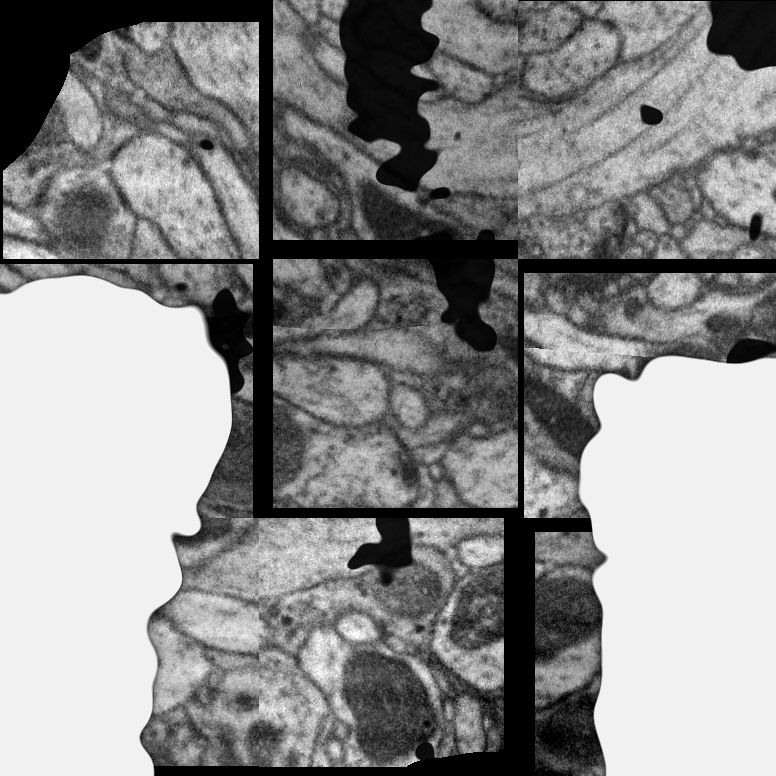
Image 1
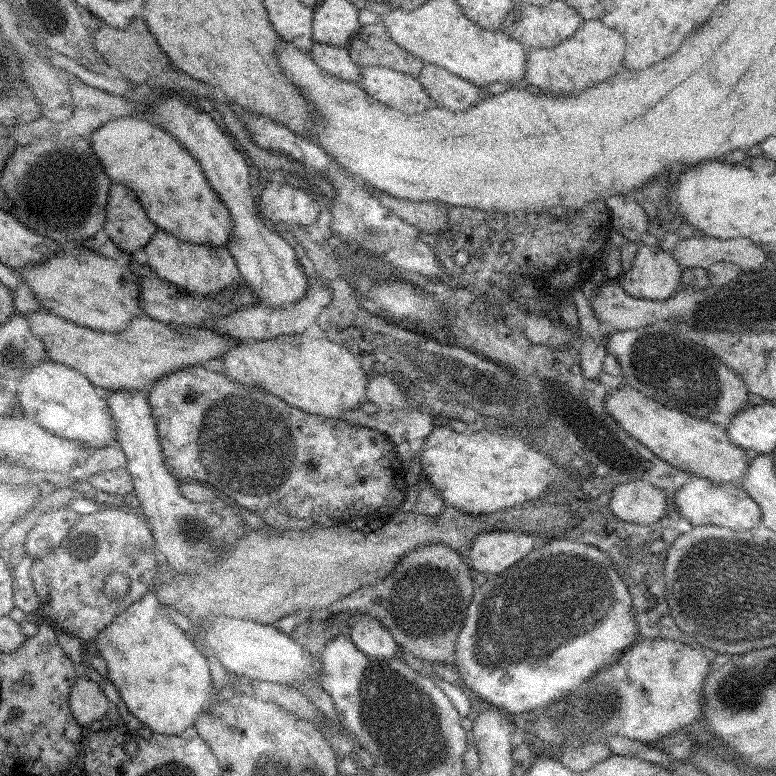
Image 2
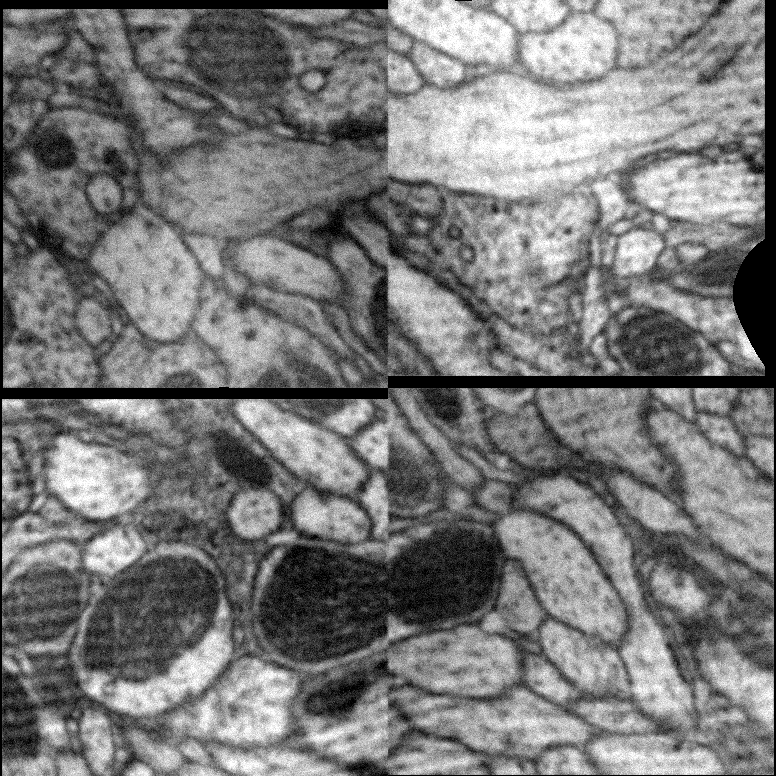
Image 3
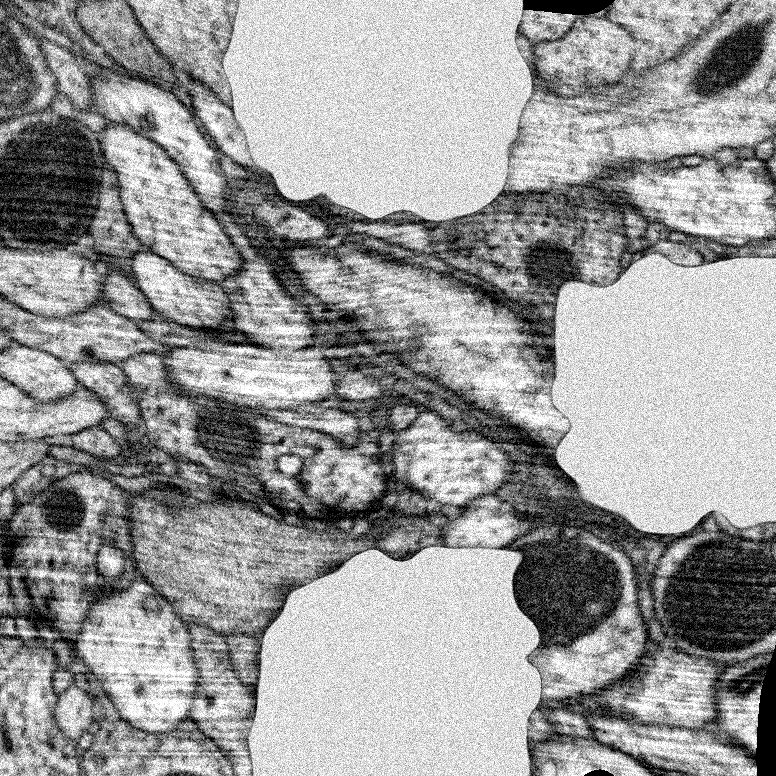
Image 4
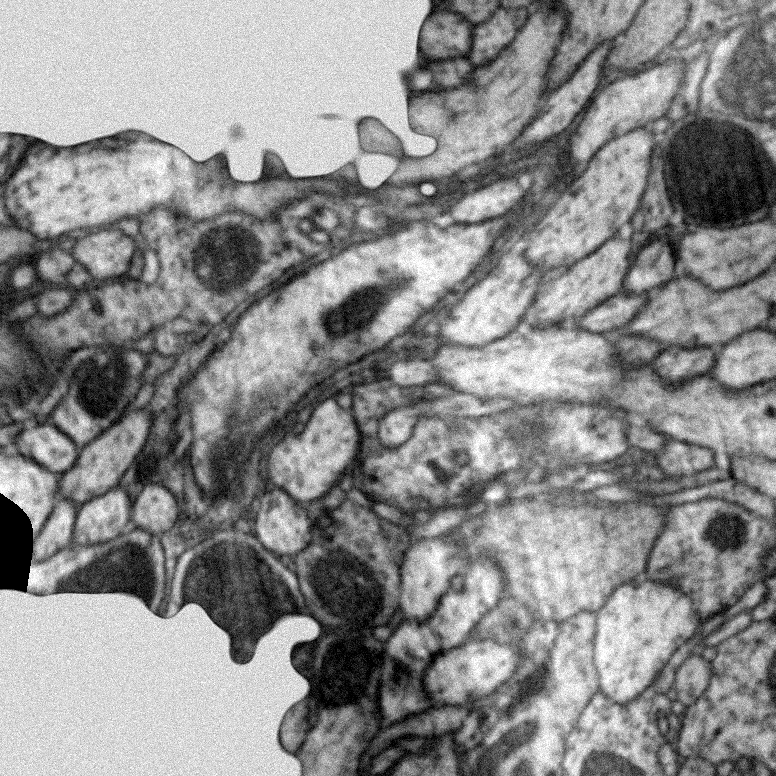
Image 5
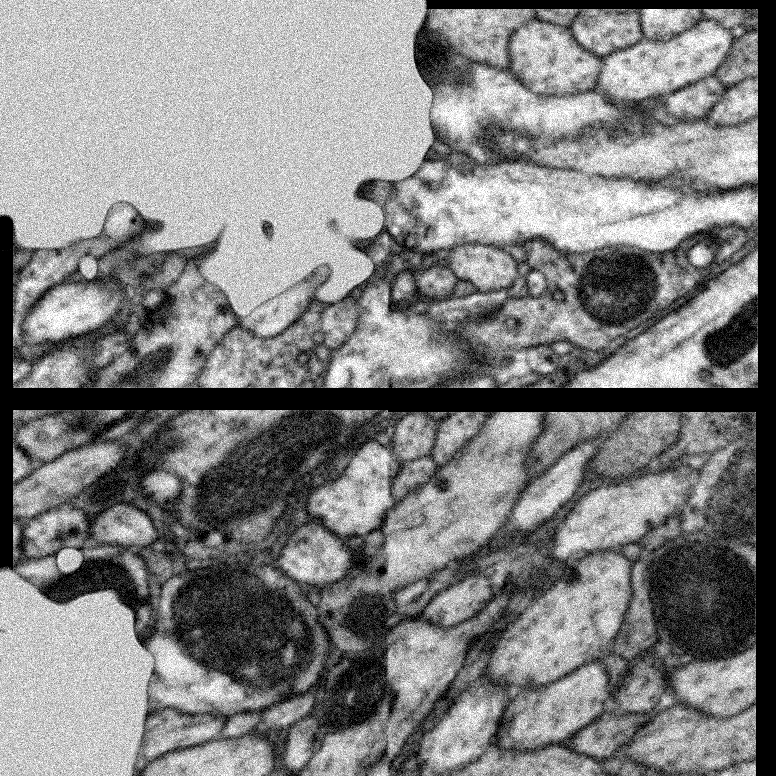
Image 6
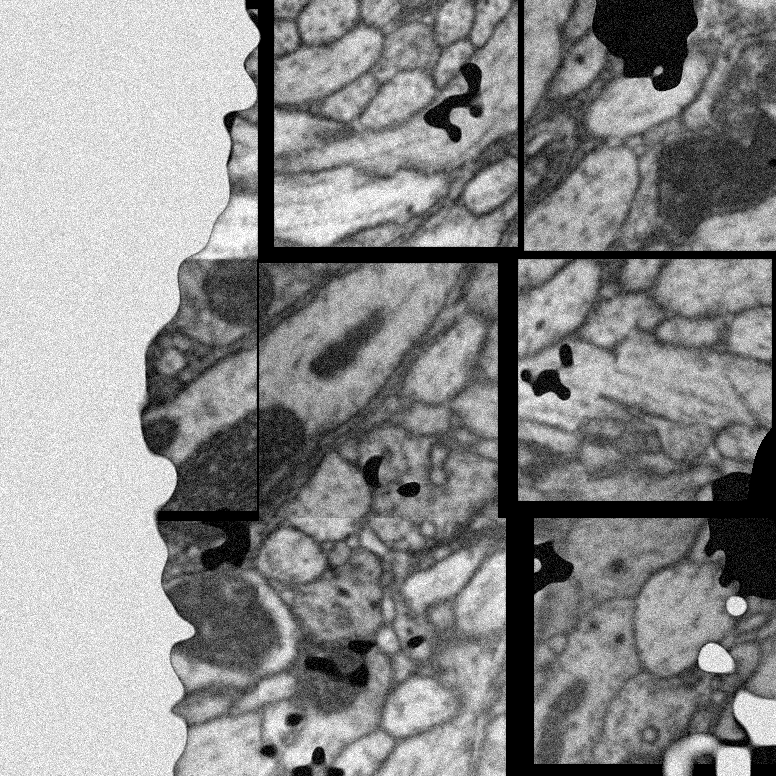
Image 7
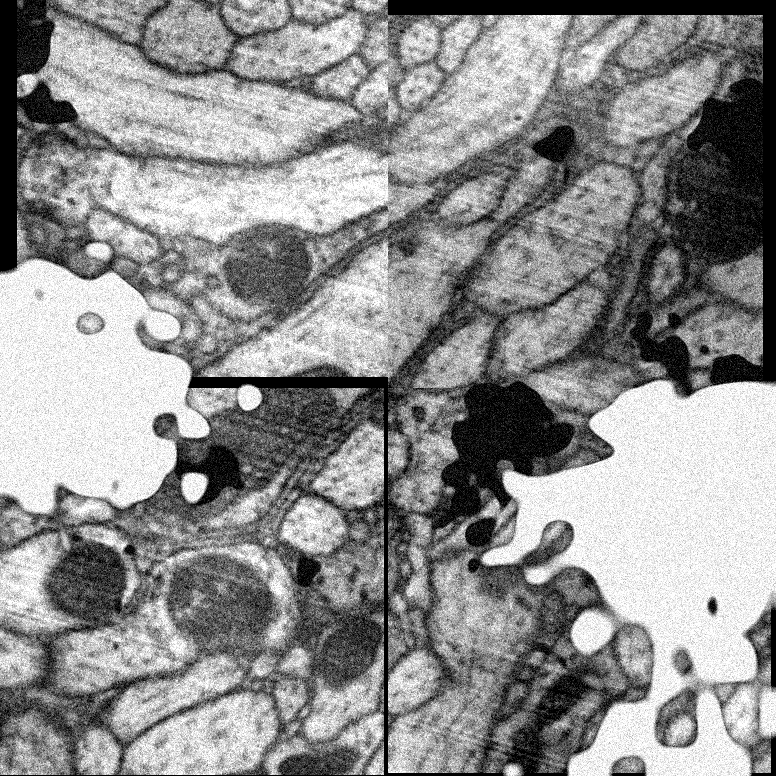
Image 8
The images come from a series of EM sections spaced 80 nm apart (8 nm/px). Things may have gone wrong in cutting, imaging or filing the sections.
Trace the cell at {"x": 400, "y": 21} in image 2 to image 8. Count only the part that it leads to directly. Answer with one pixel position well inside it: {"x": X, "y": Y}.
{"x": 301, "y": 49}

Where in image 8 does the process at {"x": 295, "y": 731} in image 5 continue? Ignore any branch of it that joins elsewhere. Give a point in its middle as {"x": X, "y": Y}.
{"x": 290, "y": 695}

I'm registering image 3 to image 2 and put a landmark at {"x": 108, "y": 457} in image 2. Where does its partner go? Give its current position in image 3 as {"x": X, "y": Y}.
{"x": 73, "y": 51}

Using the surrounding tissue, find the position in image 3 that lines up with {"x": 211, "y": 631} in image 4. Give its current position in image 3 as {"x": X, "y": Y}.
{"x": 203, "y": 237}

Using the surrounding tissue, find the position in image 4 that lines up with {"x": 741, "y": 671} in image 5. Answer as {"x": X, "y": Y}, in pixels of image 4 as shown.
{"x": 16, "y": 702}

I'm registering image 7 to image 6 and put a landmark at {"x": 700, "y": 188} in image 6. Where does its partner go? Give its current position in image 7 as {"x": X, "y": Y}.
{"x": 353, "y": 185}

